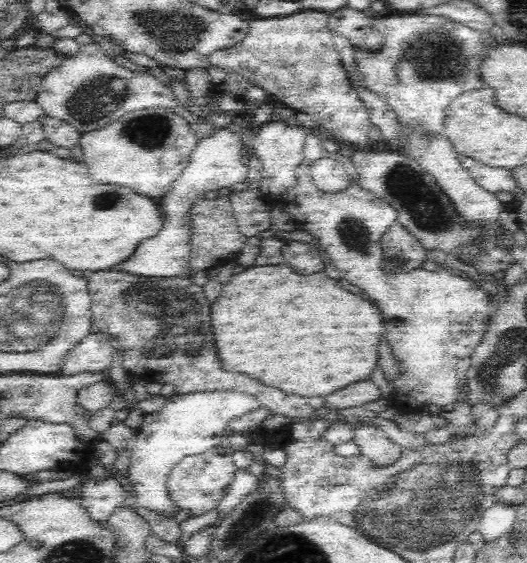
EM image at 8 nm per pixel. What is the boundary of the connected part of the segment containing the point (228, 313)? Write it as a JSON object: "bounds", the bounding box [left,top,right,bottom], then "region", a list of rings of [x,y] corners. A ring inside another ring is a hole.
{"bounds":[211,264,386,398],"region":[[[279,264],[275,266],[252,266],[247,268],[245,272],[232,275],[231,280],[223,286],[223,294],[215,300],[215,304],[211,306],[211,328],[213,328],[213,336],[215,346],[217,346],[217,354],[223,367],[223,370],[233,372],[241,372],[247,374],[259,382],[263,382],[265,386],[273,386],[283,390],[285,394],[297,395],[303,398],[311,398],[311,396],[329,396],[339,388],[345,388],[353,382],[359,382],[369,379],[373,369],[378,364],[379,340],[383,336],[386,326],[384,319],[381,320],[381,314],[375,310],[367,300],[363,300],[361,296],[341,288],[333,278],[327,278],[324,272],[317,272],[311,276],[301,276],[287,264]]]}

